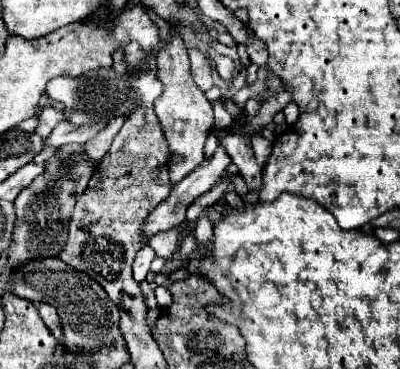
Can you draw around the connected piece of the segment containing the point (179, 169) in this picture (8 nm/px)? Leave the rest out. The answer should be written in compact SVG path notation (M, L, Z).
M174 37L168 45L164 45L156 55L156 77L164 85L162 95L154 101L154 111L160 119L160 127L168 141L170 163L168 175L172 183L184 179L190 171L194 171L204 161L204 143L214 127L214 111L204 93L196 87L190 77L190 59L188 49L184 47L180 37Z

